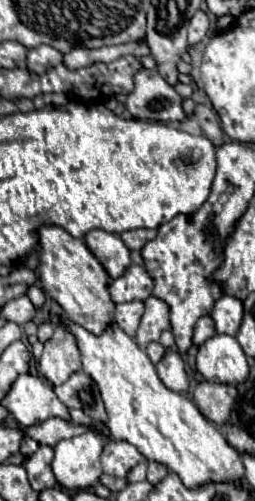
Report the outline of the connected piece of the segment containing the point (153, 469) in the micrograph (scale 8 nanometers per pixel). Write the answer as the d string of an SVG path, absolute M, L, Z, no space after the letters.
M147 462L147 480L151 484L161 482L165 476L167 476L167 468L163 464L159 464L159 462Z

